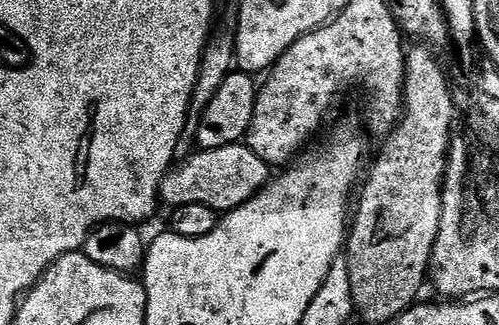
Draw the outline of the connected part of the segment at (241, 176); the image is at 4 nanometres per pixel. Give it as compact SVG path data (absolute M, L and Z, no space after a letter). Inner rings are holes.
M245 144L226 146L192 152L178 164L172 165L163 175L159 197L162 205L167 205L167 208L196 202L205 204L216 212L226 212L236 210L241 204L245 204L256 192L262 190L268 181L268 164L261 160L261 156L257 156L257 152L253 152Z

